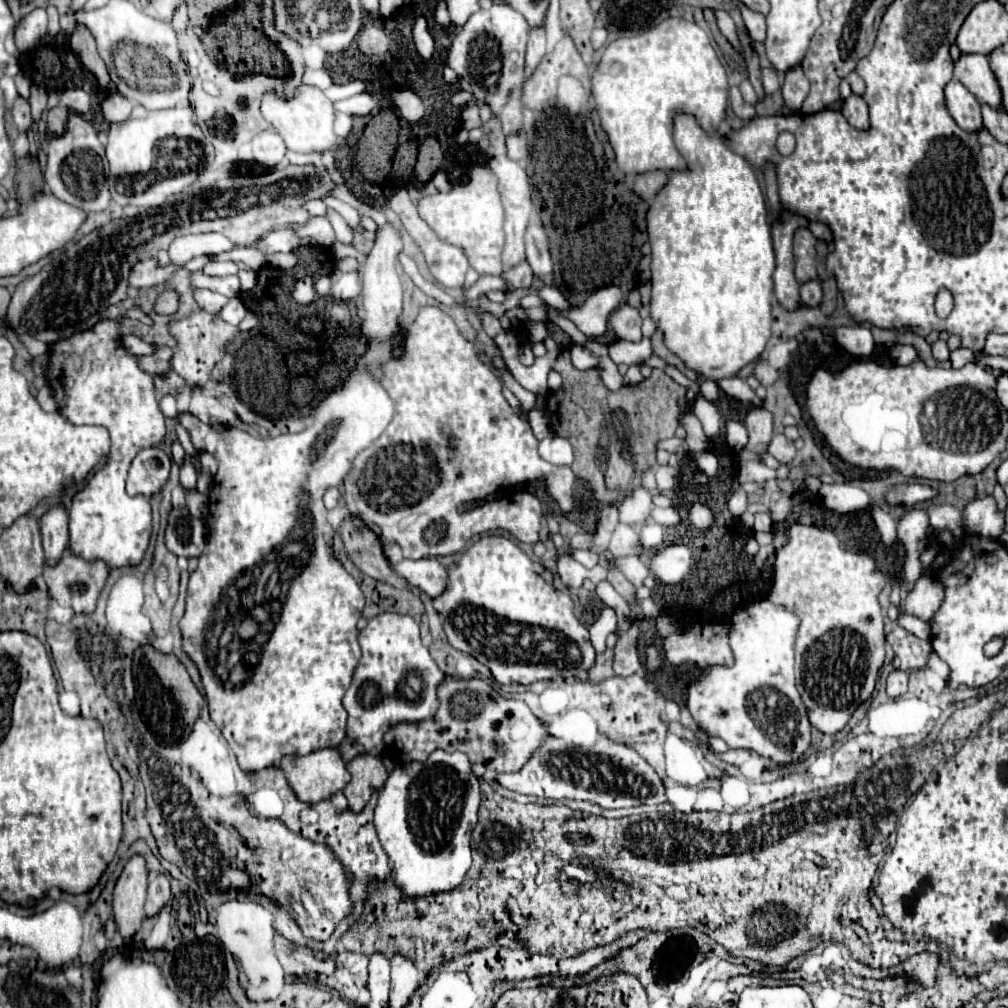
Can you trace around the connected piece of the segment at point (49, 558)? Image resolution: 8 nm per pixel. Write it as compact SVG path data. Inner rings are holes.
M63 505L53 507L49 513L41 519L41 539L43 539L43 551L45 551L45 563L57 565L63 557L63 551L69 543L69 531L67 531L67 511Z

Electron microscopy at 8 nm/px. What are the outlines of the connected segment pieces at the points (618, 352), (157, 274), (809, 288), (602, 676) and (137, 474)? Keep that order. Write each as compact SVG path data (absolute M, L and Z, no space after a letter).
M643 337L639 343L615 341L609 345L609 355L617 365L641 365L651 357L651 341L647 337Z
M147 259L141 261L139 265L135 265L129 273L129 285L135 289L145 289L145 287L155 287L165 283L173 273L175 273L175 265L169 267L159 267L155 259Z
M807 281L801 285L801 305L819 307L821 303L821 287L819 281Z
M607 649L605 653L597 655L595 667L589 671L589 681L591 683L601 683L601 681L613 677L615 671L613 671L611 665L613 665L613 649Z
M147 447L137 453L127 475L129 495L159 493L171 473L171 457L161 447Z

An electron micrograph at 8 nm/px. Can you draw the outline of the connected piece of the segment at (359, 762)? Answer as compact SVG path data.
M359 755L349 765L347 771L351 773L349 785L343 789L343 795L349 801L349 809L359 813L367 805L373 791L379 791L387 781L387 771L379 757Z

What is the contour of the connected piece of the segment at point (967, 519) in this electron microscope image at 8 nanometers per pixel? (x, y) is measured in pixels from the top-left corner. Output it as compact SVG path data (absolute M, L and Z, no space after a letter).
M993 497L971 501L963 511L963 529L967 535L999 539L1003 533L1003 521L1005 513L997 511Z

